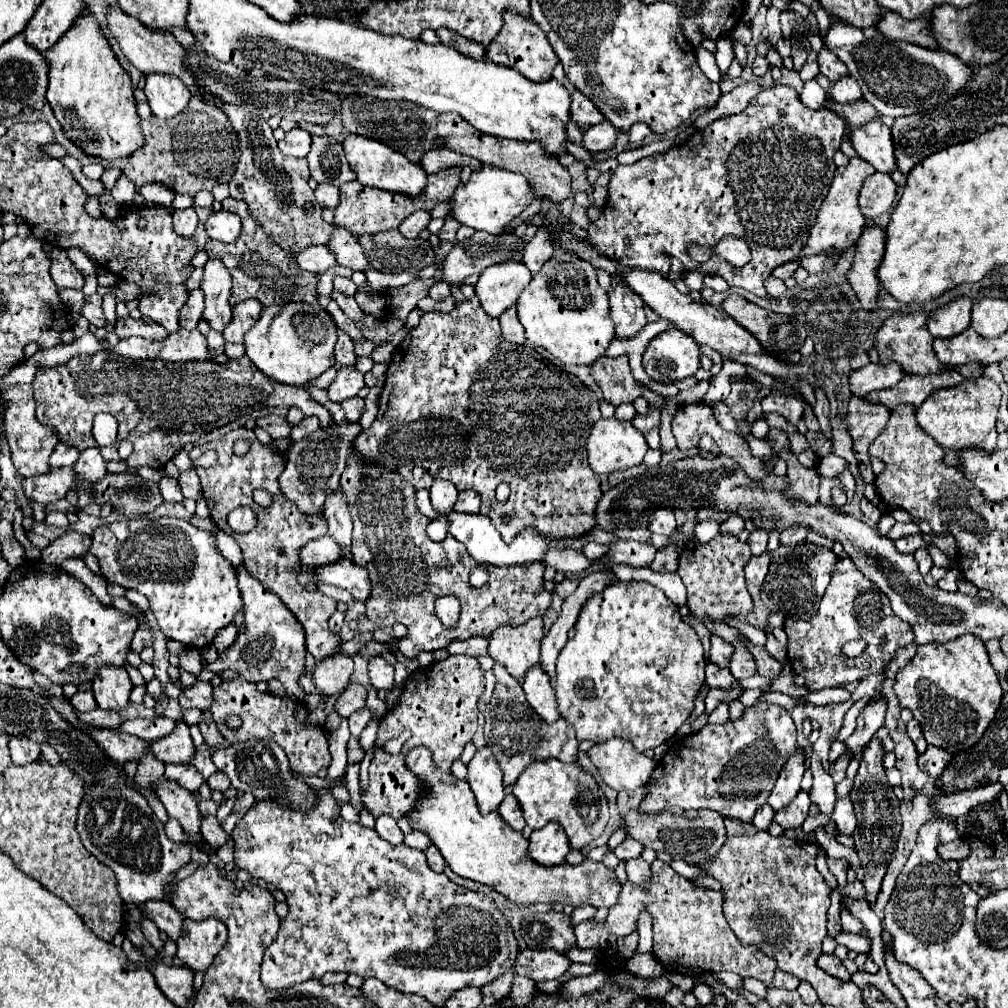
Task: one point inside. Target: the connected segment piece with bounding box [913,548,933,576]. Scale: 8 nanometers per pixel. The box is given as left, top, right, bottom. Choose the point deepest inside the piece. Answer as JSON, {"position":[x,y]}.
{"position":[925,562]}

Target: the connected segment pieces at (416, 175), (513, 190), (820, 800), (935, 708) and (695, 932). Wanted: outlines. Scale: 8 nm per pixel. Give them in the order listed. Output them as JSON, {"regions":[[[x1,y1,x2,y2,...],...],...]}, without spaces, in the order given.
{"regions":[[[349,134,343,142,343,148,345,148,347,162,351,164,353,172,357,174,357,180,363,186,371,186,371,188,379,188,379,190,387,190,387,192,415,198,423,192,423,188,427,184,427,174,419,164,407,160,403,154,395,152,393,148,389,148,381,142,375,142,371,138,363,138,357,134]],[[483,164,479,170,471,172,471,178,467,182,459,182,459,186,455,188,453,196,449,198,449,216,473,230,497,234,503,230,503,226,515,220,525,210,525,206,533,202,533,198,533,190,531,186,527,186,525,176]],[[815,752,809,756,809,760,811,760,809,770,813,772,813,786,811,786,811,792,809,792,811,802,815,802,819,806,821,814,831,814,833,806,835,806,835,800,837,800,837,796,835,796,835,782,823,770,821,760,819,760,819,756]],[[971,634,939,644,931,642,917,648,915,658,895,676,895,694,901,708,909,708,923,728,927,744,951,754,971,748,995,718,1003,690,995,674,985,644]],[[659,859,651,864,651,882,647,888,627,882,619,894,619,902,609,908,605,924,595,920,575,926,577,948,603,950,607,946,609,932,625,938,637,932,639,912,647,910,653,918,653,954,659,958,667,972,677,972,697,978,703,972,735,972,741,978,761,980,765,986,771,986,775,974,775,960,753,952,753,948,743,948,729,928,723,916,723,894,713,890,695,888,687,878,679,876,671,866]]]}

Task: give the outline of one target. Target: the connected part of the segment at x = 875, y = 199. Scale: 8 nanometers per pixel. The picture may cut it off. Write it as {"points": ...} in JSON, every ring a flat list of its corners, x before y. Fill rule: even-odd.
{"points":[[875,172,863,180,859,190,859,210,867,220,875,220,877,216,885,214,897,194,897,184,891,180,889,174]]}

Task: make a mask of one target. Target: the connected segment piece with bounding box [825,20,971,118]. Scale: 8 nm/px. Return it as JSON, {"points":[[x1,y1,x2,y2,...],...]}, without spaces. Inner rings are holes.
{"points":[[833,22,825,42,833,54,843,60,859,86,863,88,863,98,875,106,881,116,907,116,927,110,943,100,949,100,971,76,971,66,963,64,957,56,945,50,919,48,915,44,889,40,877,28,861,30,845,22]]}

